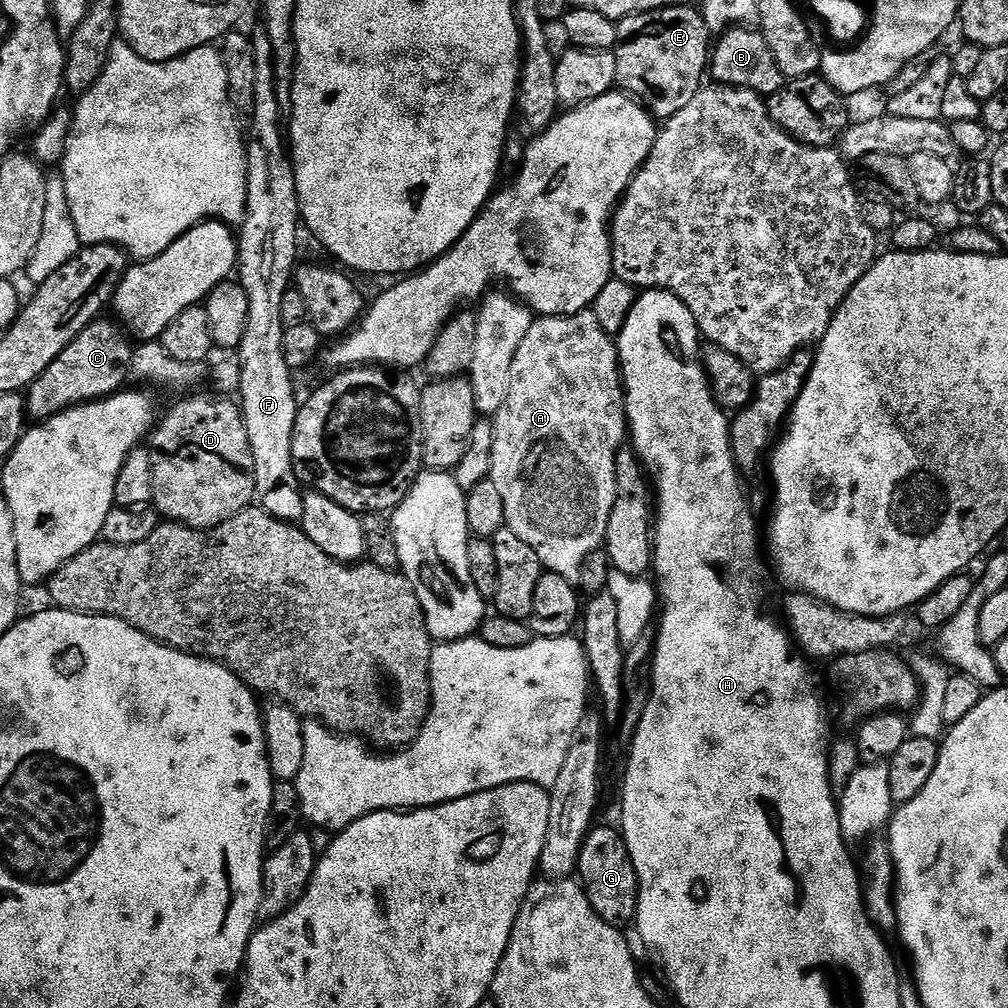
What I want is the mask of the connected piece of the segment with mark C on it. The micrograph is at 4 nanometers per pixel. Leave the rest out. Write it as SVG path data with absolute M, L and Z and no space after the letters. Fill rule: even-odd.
M107 318L95 320L42 374L26 389L26 412L33 421L43 422L59 412L89 404L92 400L102 400L125 387L124 379L129 379L132 367L134 344L119 323L111 324Z

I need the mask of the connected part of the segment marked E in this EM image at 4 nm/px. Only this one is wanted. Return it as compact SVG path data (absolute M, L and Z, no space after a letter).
M695 7L655 8L653 12L635 12L627 16L619 21L618 28L620 41L614 49L618 62L617 85L629 97L639 101L657 121L669 120L699 94L710 68L710 33L703 16Z

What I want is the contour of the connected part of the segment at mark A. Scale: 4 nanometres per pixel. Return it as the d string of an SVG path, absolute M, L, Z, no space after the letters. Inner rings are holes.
M585 310L573 316L540 316L533 319L530 330L526 330L526 338L522 338L522 346L518 346L518 354L514 354L514 366L510 366L510 394L502 410L494 417L494 450L492 451L491 480L502 494L504 522L526 546L538 554L540 563L554 574L562 574L566 579L579 581L582 562L586 562L586 554L599 552L604 547L606 538L606 522L610 522L610 510L614 510L616 497L616 455L625 447L628 431L628 416L624 412L624 382L620 374L620 356L616 352L616 342L598 322L592 310Z

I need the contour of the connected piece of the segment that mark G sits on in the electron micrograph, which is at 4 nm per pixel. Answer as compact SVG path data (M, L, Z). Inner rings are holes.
M593 826L588 831L588 837L582 842L576 872L594 914L602 918L602 922L624 930L627 929L627 924L629 927L635 921L640 883L634 870L634 862L630 858L630 850L624 841L623 831L619 827Z

